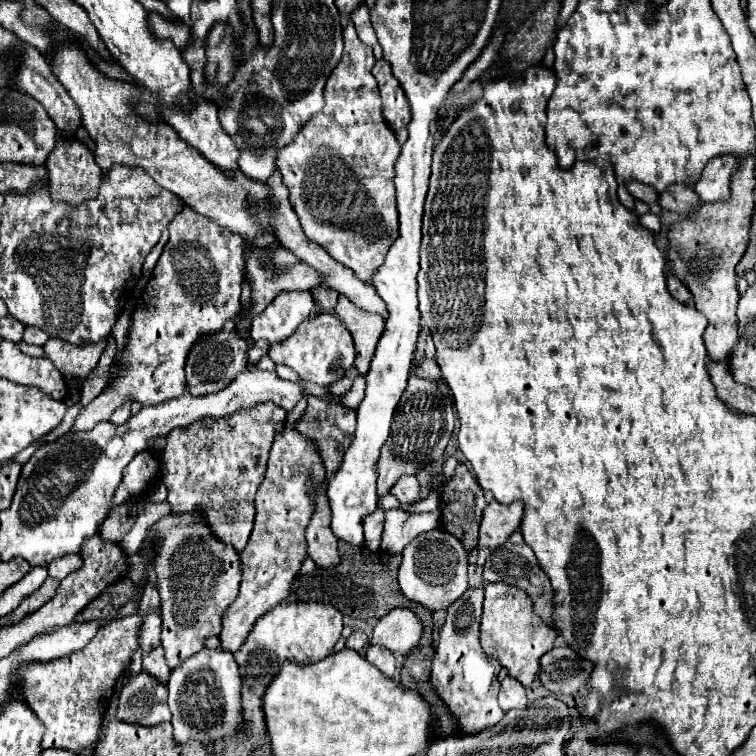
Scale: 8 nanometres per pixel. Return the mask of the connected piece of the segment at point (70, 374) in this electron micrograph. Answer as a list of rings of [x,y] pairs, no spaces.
[[[50,338],[44,344],[44,356],[66,378],[82,380],[98,364],[98,358],[104,352],[104,348],[106,348],[106,342],[100,342],[94,346],[74,346],[60,338]]]

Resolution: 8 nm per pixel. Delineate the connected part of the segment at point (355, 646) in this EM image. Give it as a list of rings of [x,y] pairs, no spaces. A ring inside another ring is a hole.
[[[354,630],[350,634],[350,638],[346,640],[346,646],[352,648],[352,650],[356,650],[356,652],[362,652],[368,646],[368,636],[362,630]]]

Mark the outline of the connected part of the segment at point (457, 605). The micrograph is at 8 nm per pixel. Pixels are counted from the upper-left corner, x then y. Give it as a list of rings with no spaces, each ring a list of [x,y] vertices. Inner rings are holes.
[[[466,590],[460,600],[456,600],[446,610],[446,622],[440,628],[440,642],[432,662],[430,682],[442,702],[448,706],[454,722],[458,724],[458,736],[476,736],[488,726],[494,726],[502,720],[504,712],[498,706],[498,672],[500,662],[488,658],[480,646],[480,616],[482,616],[482,598],[484,590]]]

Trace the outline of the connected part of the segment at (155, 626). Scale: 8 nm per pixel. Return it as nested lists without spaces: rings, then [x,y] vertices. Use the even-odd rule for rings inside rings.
[[[150,612],[140,628],[140,646],[142,646],[142,656],[148,656],[158,644],[160,644],[160,612]]]

